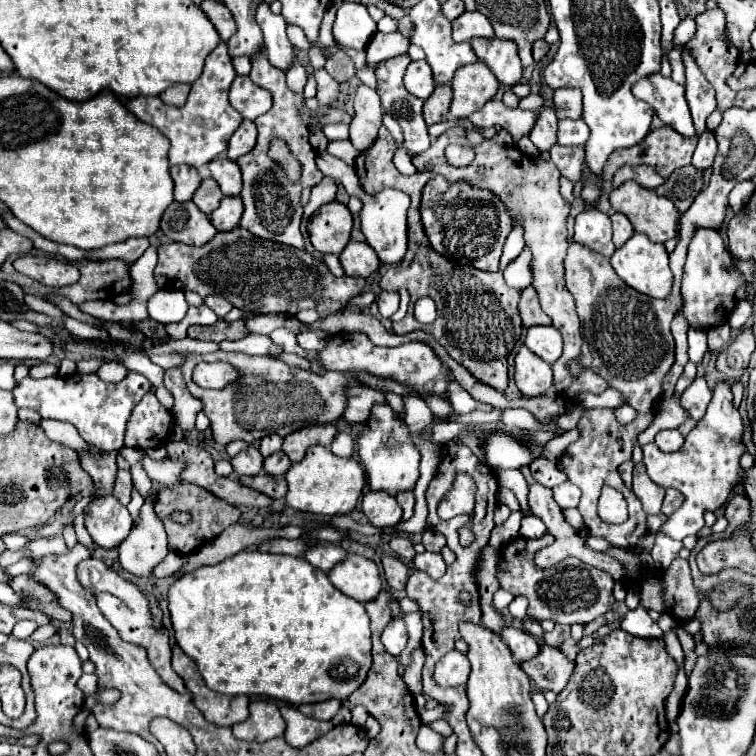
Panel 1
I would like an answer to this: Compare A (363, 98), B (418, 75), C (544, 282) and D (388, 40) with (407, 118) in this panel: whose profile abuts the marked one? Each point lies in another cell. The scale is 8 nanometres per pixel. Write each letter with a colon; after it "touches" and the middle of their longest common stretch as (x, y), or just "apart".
A: touches (379, 100)
B: touches (406, 88)
C: touches (424, 150)
D: touches (390, 58)

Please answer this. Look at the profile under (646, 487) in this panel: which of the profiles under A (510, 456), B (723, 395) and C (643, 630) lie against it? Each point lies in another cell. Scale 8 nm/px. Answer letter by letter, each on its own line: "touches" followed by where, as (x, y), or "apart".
A: apart
B: touches (650, 477)
C: apart

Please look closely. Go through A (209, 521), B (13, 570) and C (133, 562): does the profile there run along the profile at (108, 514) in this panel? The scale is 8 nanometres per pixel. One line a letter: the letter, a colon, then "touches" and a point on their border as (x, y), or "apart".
A: apart
B: apart
C: touches (126, 536)

